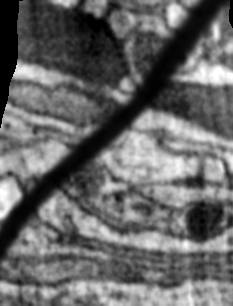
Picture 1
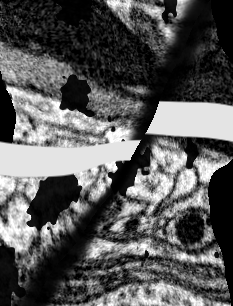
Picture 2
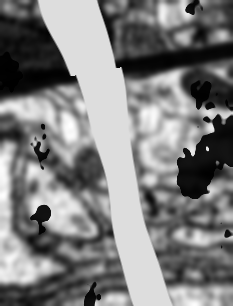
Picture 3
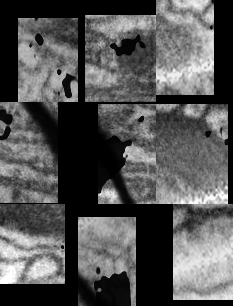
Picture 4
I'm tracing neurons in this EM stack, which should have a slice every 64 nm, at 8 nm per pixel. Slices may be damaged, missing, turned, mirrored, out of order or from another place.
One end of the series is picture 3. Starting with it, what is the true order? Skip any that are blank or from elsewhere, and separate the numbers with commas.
3, 1, 4, 2

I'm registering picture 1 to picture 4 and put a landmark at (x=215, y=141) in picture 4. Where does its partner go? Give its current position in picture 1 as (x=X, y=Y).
(x=114, y=41)

